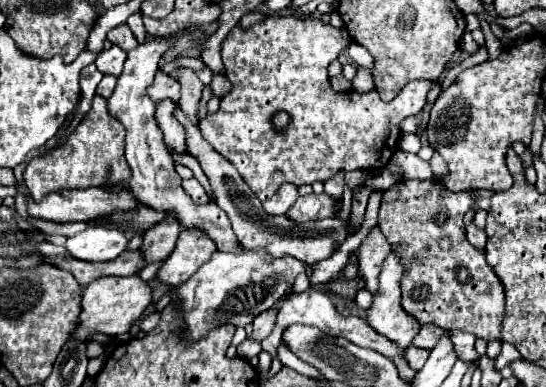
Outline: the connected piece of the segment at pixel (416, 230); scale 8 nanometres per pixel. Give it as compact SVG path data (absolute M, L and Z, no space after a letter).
M434 179L398 181L394 187L384 191L378 225L392 247L394 243L402 243L402 265L406 267L406 275L402 277L402 307L412 317L416 317L420 325L430 323L446 331L466 331L486 341L498 339L504 315L504 287L496 273L488 267L484 251L470 247L462 223L464 213L476 199L490 198L494 194L495 192L485 189L452 193Z

